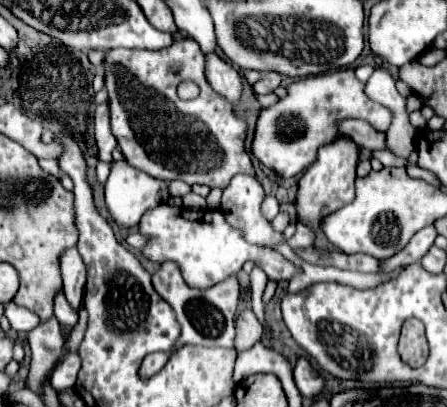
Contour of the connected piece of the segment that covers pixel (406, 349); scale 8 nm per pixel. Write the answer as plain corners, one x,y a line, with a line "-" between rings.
407,320
401,330
399,340
399,354
403,362
409,366
423,366
429,354
427,338
425,338
425,326
419,320

